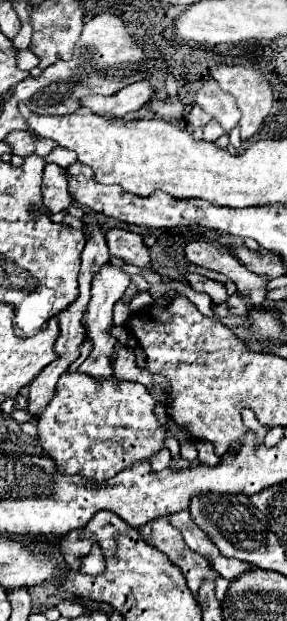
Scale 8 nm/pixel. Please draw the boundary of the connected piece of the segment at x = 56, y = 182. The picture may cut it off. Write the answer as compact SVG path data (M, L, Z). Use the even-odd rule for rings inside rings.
M55 163L45 165L41 191L43 191L43 208L33 209L35 215L46 211L51 211L51 214L59 213L75 203L73 197L69 197L69 187L65 183L65 169Z

